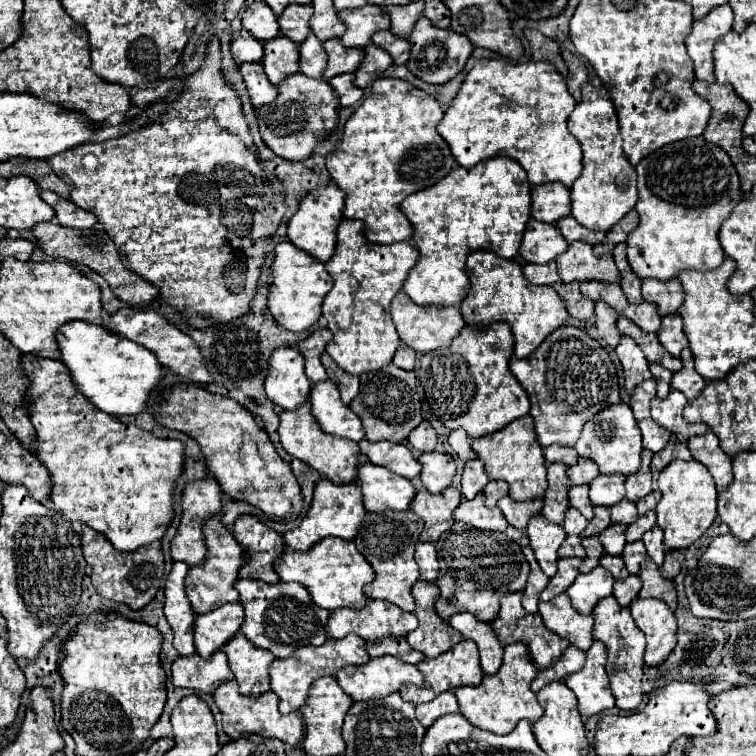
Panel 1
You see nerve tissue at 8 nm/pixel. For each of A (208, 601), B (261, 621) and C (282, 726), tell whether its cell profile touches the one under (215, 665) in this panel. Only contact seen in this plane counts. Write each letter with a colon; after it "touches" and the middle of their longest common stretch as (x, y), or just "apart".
A: apart
B: apart
C: touches (222, 684)

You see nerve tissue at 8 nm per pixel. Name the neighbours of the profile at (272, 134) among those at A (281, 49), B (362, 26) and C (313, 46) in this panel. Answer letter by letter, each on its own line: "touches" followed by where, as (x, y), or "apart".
A: touches (287, 76)
B: apart
C: touches (310, 76)

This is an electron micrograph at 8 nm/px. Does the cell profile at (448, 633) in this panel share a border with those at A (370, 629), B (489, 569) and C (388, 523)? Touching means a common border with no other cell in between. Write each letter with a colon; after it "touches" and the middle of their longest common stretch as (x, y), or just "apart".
A: touches (416, 626)
B: touches (435, 603)
C: touches (413, 596)

